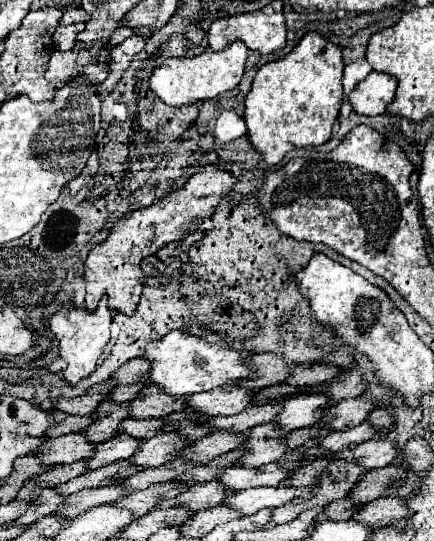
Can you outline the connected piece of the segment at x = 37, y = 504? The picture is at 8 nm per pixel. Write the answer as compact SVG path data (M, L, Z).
M55 488L43 490L41 496L39 496L37 500L31 502L29 510L17 520L17 524L33 524L35 520L39 520L39 518L43 518L43 516L49 516L49 514L57 512L59 506L63 504L63 500L65 500L65 496L63 496L59 490L55 490Z

